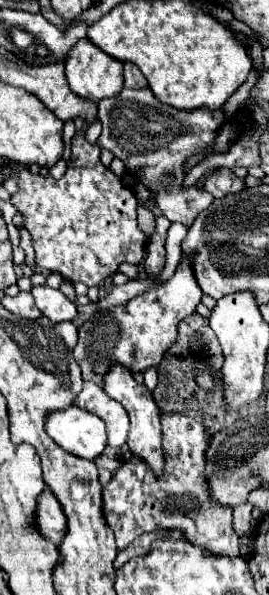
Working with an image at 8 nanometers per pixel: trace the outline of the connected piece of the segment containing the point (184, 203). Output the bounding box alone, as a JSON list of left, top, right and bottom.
[96,88,228,226]

